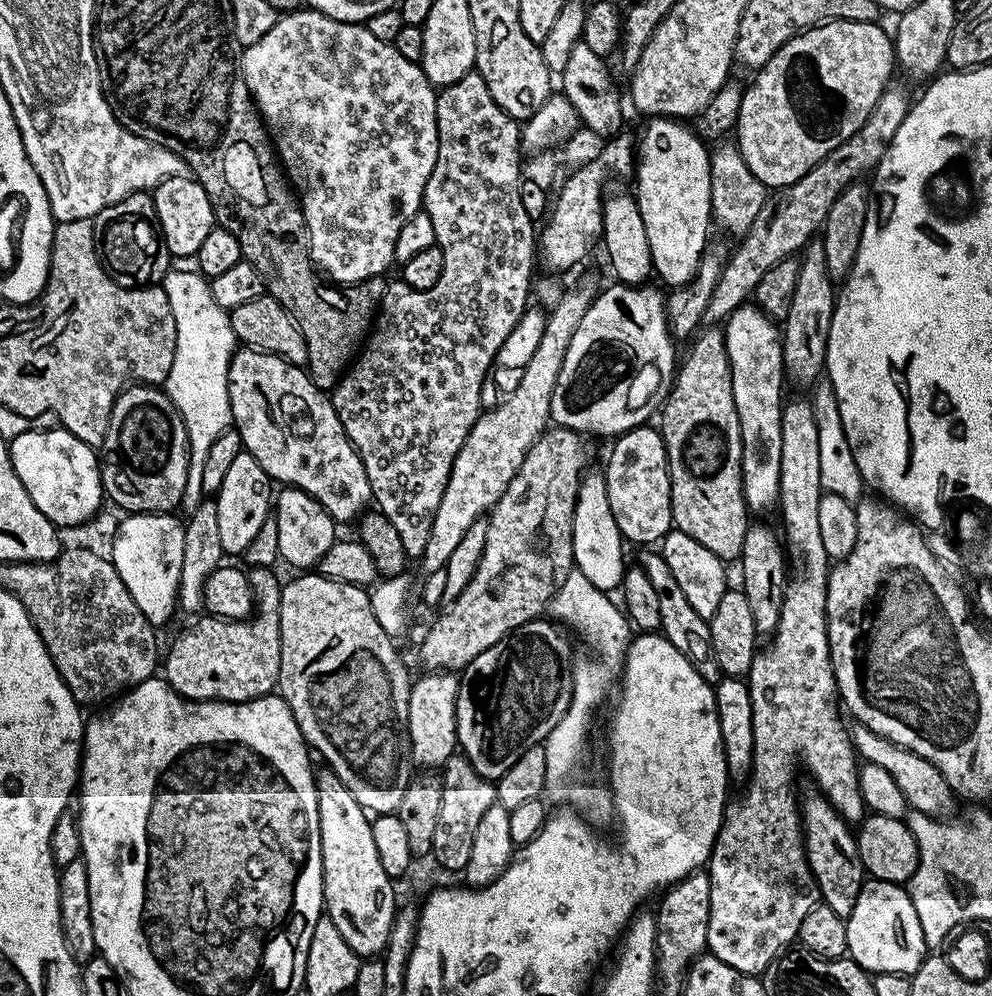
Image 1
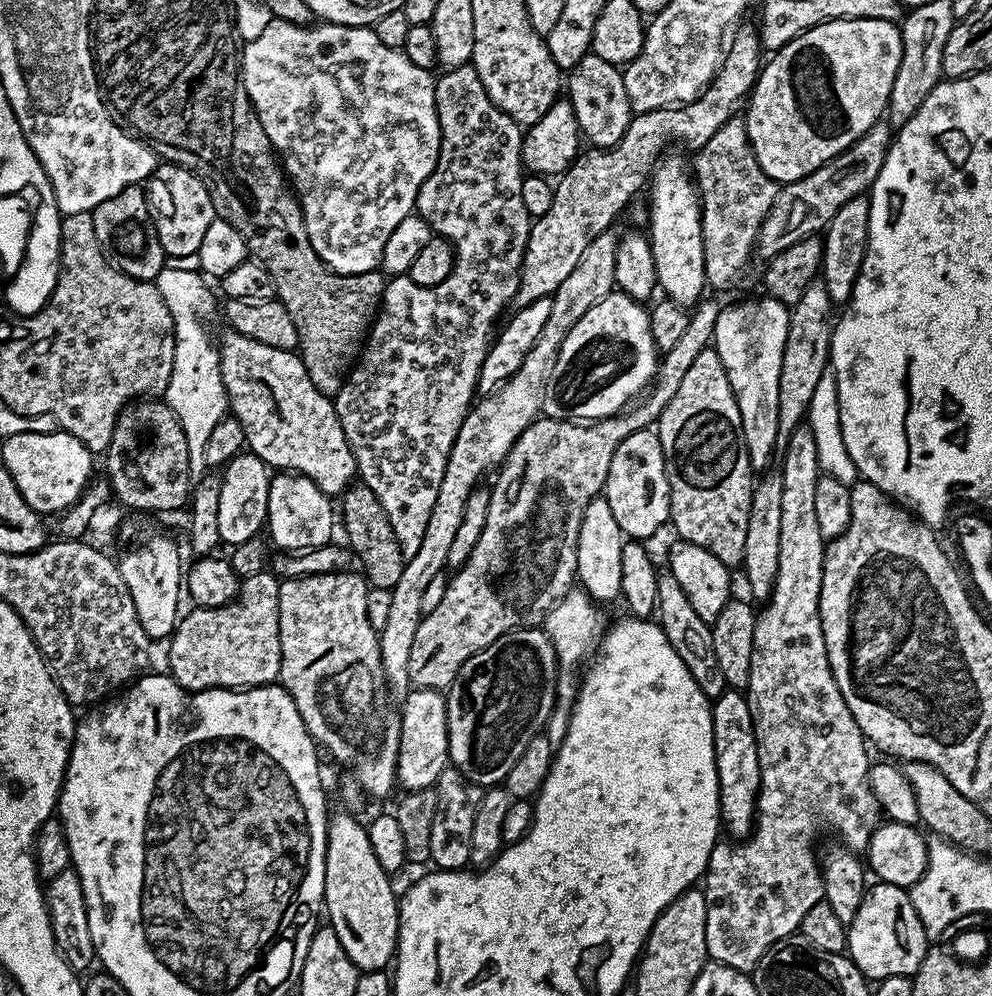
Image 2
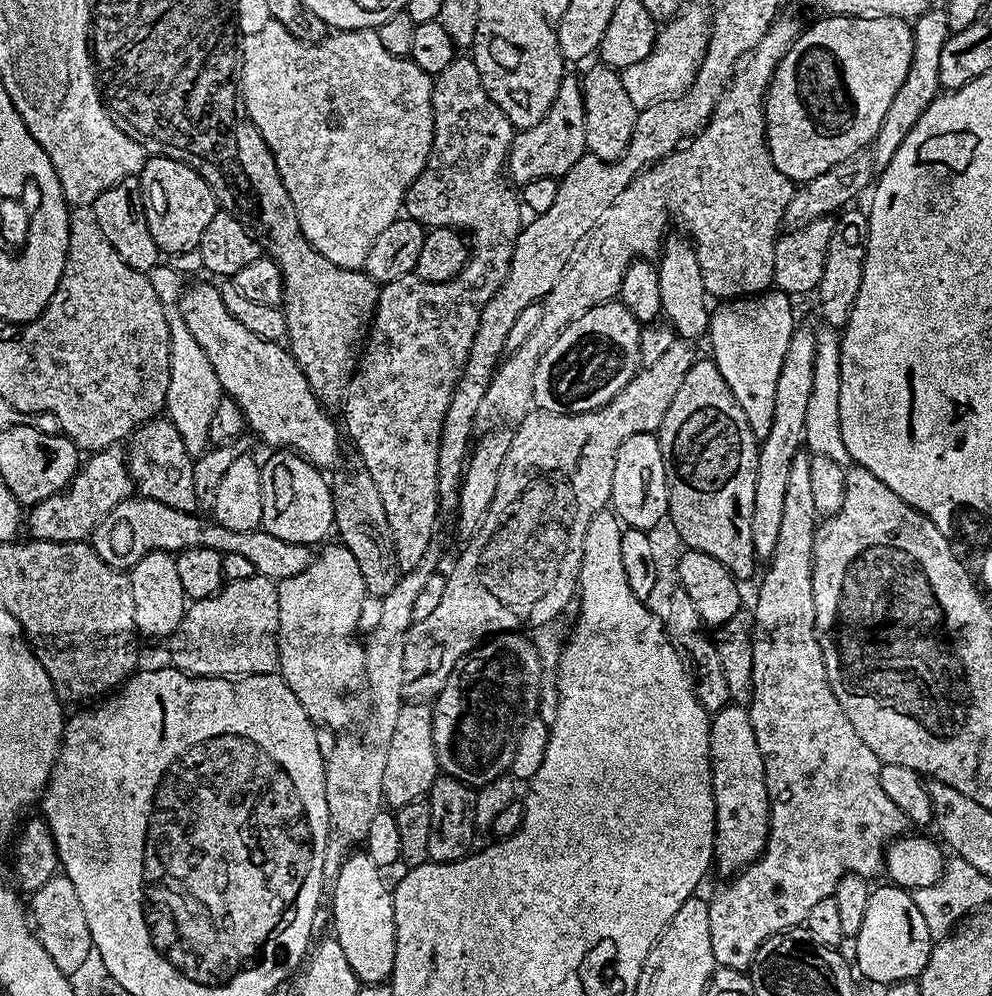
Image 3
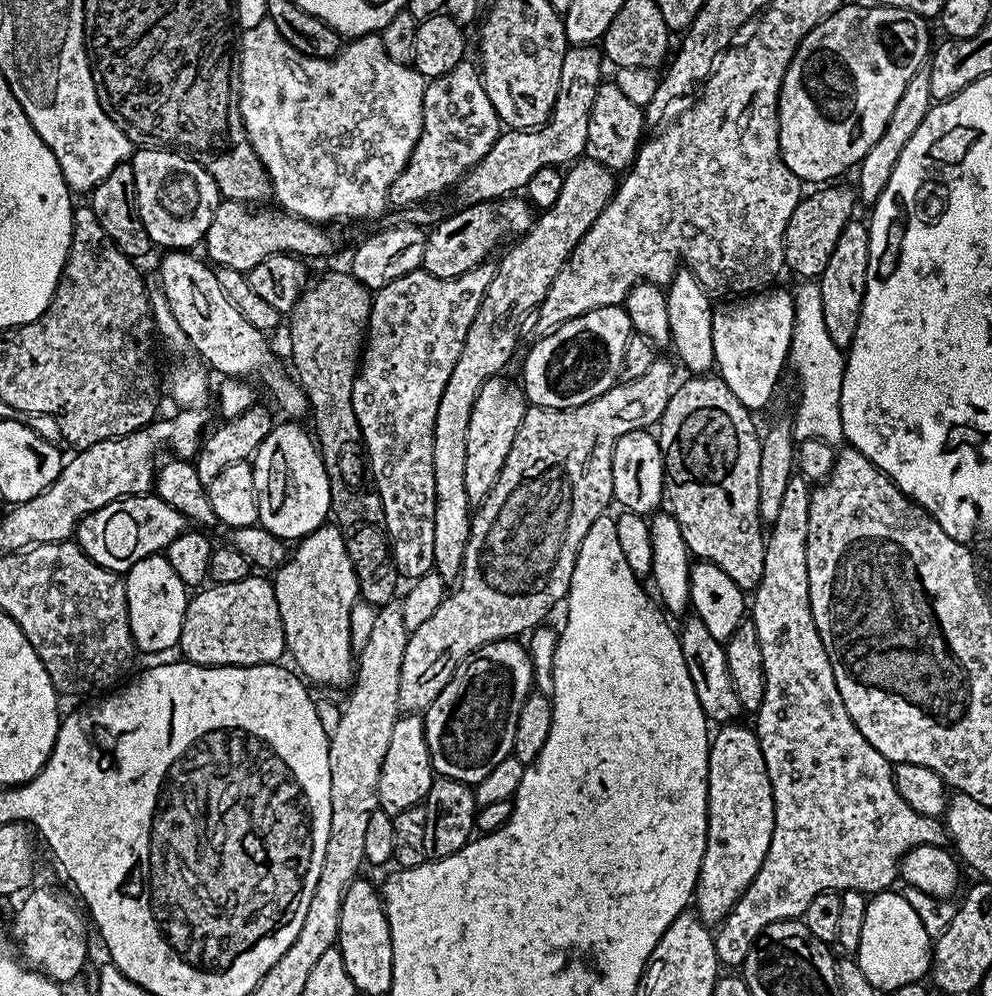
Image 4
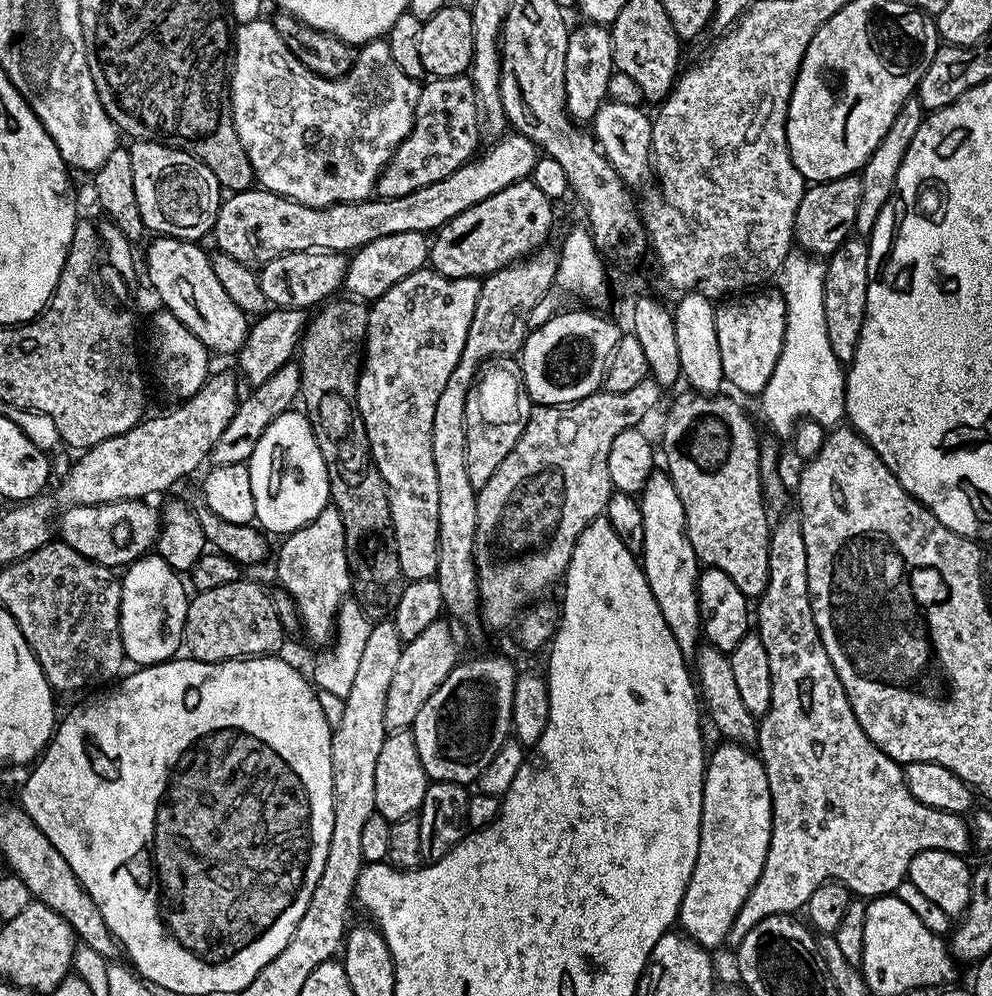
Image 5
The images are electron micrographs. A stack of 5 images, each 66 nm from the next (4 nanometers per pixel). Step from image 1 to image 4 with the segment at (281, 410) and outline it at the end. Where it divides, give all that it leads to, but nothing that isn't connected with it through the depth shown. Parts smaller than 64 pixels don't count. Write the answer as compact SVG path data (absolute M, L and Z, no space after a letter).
M168 250L163 255L158 279L164 287L166 302L170 302L170 310L174 310L178 326L182 326L182 334L186 334L190 348L205 360L203 363L221 377L251 378L256 382L261 380L276 395L277 406L288 415L285 417L300 418L296 416L303 412L305 415L309 406L303 388L290 375L289 369L284 369L276 361L268 345L269 337L250 326L250 322L246 322L246 318L234 310L230 298L226 298L226 294L222 294L222 286L218 286L215 271L203 259L200 261L198 257L192 256L196 254L188 250Z

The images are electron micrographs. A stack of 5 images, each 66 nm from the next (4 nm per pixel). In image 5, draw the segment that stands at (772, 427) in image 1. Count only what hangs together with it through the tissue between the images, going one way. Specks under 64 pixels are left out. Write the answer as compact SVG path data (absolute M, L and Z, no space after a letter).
M756 290L721 303L716 310L718 350L722 350L722 370L725 381L740 392L755 397L764 391L770 374L782 354L786 330L786 302L779 291Z

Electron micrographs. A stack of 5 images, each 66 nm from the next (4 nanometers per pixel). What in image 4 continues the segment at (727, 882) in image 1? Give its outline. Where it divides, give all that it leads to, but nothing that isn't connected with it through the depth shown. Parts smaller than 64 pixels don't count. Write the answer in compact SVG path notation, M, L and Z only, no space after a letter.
M793 478L786 486L785 494L782 498L782 507L778 510L778 518L770 526L770 531L766 536L764 545L764 569L762 570L762 582L754 589L753 598L750 600L750 619L758 630L758 646L762 646L762 666L764 667L764 677L766 678L766 690L762 698L762 706L754 713L754 731L762 746L762 758L766 758L766 770L770 778L772 787L772 837L770 838L770 850L766 850L766 858L754 878L754 882L738 898L738 902L730 910L730 914L715 929L714 939L716 941L716 957L720 959L721 965L736 964L743 965L746 954L750 946L762 934L766 926L770 926L779 920L795 920L803 917L806 906L818 894L831 892L833 890L851 890L865 894L875 894L877 892L887 892L893 887L892 883L897 883L900 874L900 861L909 852L918 846L934 844L943 845L946 840L946 828L935 816L923 816L898 794L894 786L892 777L893 765L885 756L878 754L866 738L854 726L850 714L846 714L846 706L842 702L842 694L838 694L838 686L834 682L834 670L830 666L830 658L822 646L822 638L814 626L814 618L810 610L810 598L808 597L808 571L806 570L806 542L808 541L808 531L810 530L810 502L812 501L812 488L809 481L803 478Z

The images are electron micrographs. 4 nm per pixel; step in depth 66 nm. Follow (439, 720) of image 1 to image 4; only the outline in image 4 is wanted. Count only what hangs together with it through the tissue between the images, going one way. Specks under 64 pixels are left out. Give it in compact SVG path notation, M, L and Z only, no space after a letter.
M401 714L394 722L394 734L390 734L390 746L386 746L386 758L382 758L382 770L378 774L378 808L388 816L397 816L402 810L421 803L428 795L434 779L430 750L426 746L424 721L416 714Z

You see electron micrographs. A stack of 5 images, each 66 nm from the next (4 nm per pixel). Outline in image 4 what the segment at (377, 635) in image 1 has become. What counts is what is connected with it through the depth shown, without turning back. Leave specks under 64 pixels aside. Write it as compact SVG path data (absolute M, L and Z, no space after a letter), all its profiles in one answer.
M325 522L309 536L303 536L291 549L290 555L275 569L272 589L278 598L278 610L282 614L284 642L291 663L298 669L305 681L329 684L332 688L351 685L354 680L354 651L351 644L351 610L358 602L361 577L357 576L348 557L346 542L335 523Z

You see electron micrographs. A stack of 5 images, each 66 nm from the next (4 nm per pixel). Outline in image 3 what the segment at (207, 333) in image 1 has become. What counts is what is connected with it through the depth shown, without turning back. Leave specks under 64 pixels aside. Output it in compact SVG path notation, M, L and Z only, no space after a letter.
M161 262L146 274L150 286L154 286L154 294L158 294L158 302L162 302L166 322L170 326L170 390L166 405L167 419L182 434L186 442L186 450L194 458L209 447L208 427L214 418L215 407L222 397L222 389L218 382L218 374L214 374L214 366L206 358L202 346L194 342L194 334L190 334L190 326L180 313L180 293L182 283L180 276L167 262Z

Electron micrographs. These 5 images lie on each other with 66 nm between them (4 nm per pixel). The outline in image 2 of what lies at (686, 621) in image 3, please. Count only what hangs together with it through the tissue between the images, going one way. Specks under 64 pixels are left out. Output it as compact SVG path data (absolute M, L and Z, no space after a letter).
M670 570L661 571L658 575L658 598L656 599L656 612L661 630L666 634L670 646L686 662L686 670L698 682L698 690L709 698L721 696L726 690L722 670L718 667L718 658L714 655L714 638L712 637L712 626L702 622L694 606L690 606L690 598L686 598L682 586L678 586L678 578Z

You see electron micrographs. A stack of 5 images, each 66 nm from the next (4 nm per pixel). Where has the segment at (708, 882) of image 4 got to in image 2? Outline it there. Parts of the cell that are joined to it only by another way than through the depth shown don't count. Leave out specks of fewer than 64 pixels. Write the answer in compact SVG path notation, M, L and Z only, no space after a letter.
M725 690L711 701L711 705L722 828L732 835L729 837L744 838L756 823L756 799L760 797L760 763L752 711L747 695L740 690Z

